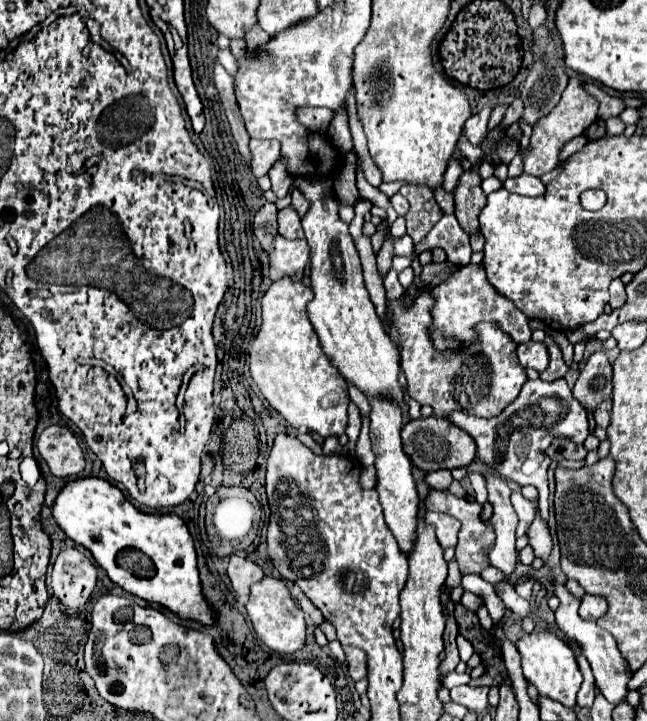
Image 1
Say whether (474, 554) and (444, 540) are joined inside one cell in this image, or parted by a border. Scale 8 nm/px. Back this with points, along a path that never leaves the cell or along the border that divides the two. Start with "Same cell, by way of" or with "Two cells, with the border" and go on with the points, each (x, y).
Two cells, with the border (426, 511), (450, 514), (451, 516), (454, 516), (457, 520), (460, 520), (461, 529), (458, 535), (458, 544), (455, 547)

